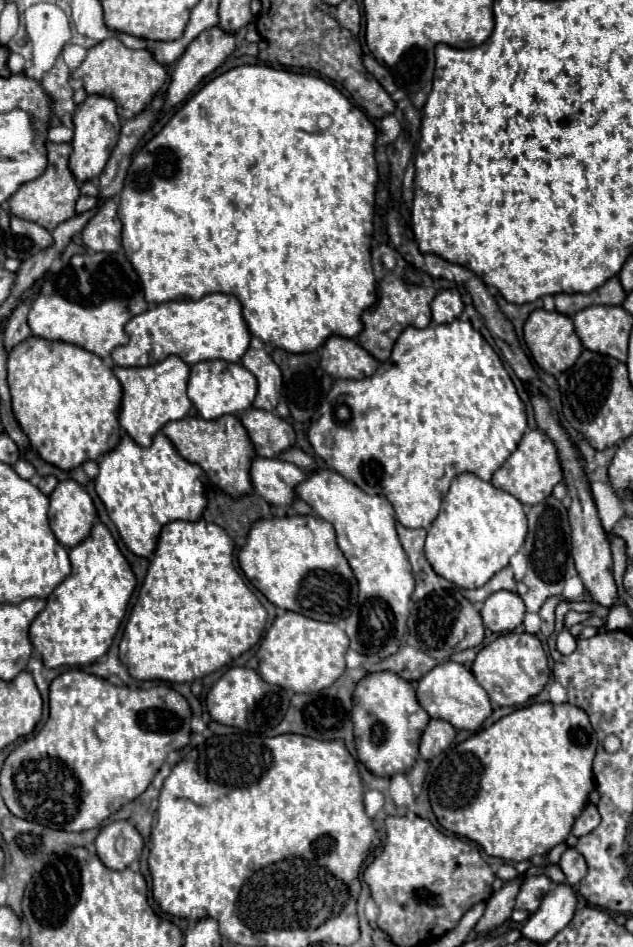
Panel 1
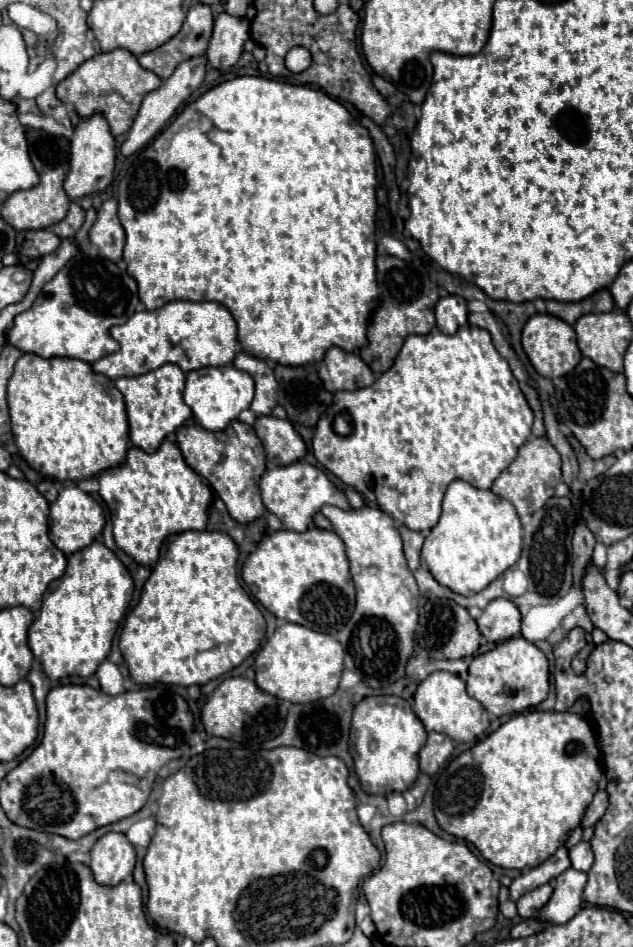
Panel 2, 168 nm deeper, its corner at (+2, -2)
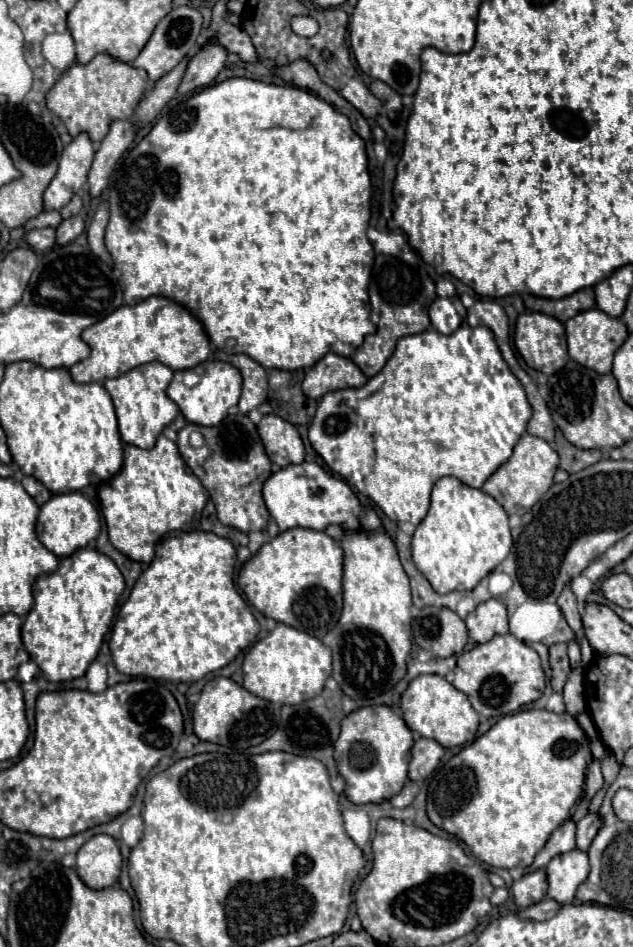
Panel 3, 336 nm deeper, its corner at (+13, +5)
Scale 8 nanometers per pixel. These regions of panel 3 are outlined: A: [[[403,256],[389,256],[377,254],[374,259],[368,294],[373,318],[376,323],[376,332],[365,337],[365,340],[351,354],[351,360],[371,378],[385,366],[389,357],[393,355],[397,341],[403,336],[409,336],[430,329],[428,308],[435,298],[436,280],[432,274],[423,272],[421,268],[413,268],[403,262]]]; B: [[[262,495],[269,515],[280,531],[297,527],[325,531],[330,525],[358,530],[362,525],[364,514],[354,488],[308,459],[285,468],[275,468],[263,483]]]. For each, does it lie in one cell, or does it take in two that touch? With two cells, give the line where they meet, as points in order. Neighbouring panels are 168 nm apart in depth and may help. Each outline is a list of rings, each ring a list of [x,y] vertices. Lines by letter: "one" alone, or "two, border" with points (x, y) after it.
A: one
B: one

